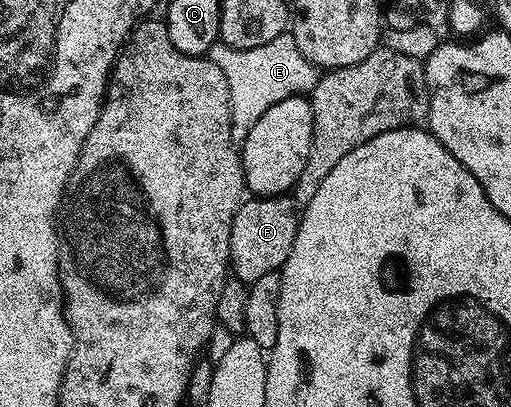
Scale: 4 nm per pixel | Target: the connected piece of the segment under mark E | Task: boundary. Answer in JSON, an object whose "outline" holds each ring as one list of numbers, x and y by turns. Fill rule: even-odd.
{"outline":[[290,32,276,36,276,40,268,40,268,44,260,44,260,48,237,50,235,46,216,44,208,56,218,65,220,72,224,72,224,80,228,80,230,127,235,144,246,139,256,120,260,120,272,104,309,95,320,77,315,66,303,56,300,48,296,48,296,40]]}

